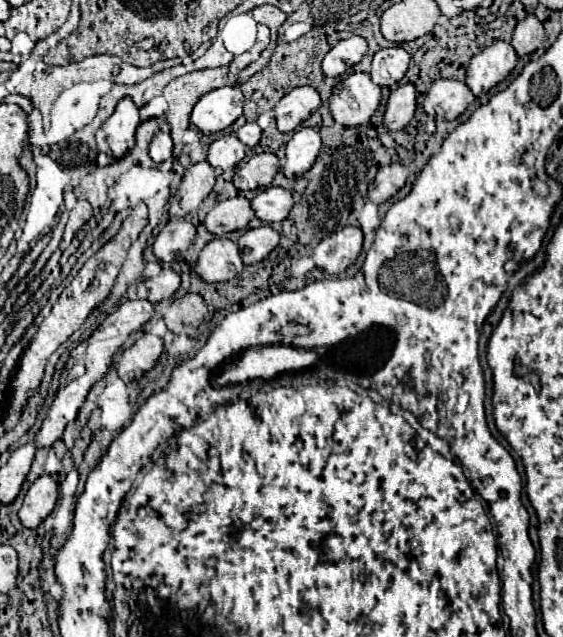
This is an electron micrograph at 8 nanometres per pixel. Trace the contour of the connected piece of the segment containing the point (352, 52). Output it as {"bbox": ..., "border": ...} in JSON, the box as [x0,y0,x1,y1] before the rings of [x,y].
{"bbox":[322,36,368,76],"border":[[[350,36],[346,40],[340,40],[322,60],[322,70],[326,76],[340,76],[354,64],[362,60],[366,54],[368,44],[362,36]]]}

